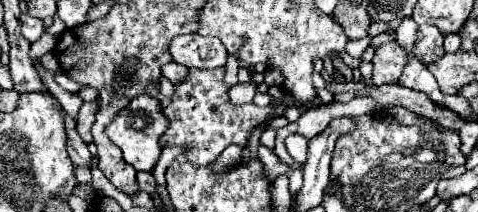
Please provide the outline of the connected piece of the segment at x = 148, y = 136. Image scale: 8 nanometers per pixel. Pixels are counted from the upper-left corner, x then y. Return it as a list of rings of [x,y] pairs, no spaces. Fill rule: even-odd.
[[[149,95],[135,97],[129,107],[115,117],[115,121],[105,129],[109,139],[123,151],[123,159],[137,171],[153,171],[159,161],[161,145],[159,137],[167,131],[167,117],[163,117],[163,105]]]

